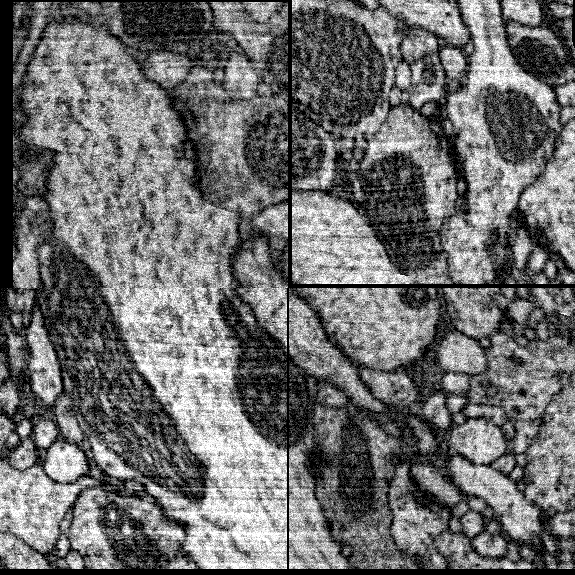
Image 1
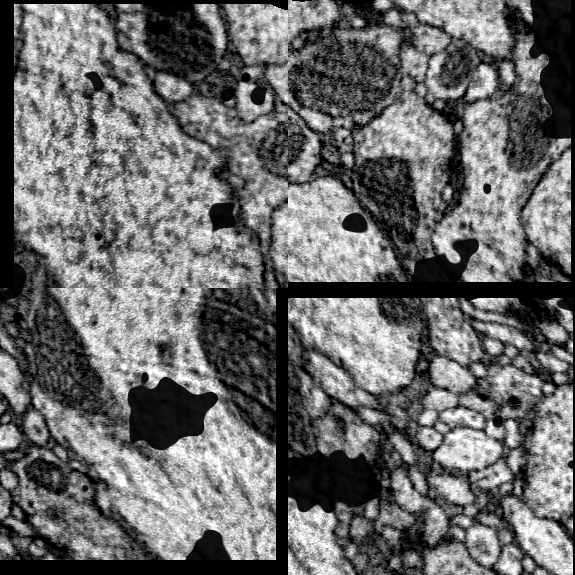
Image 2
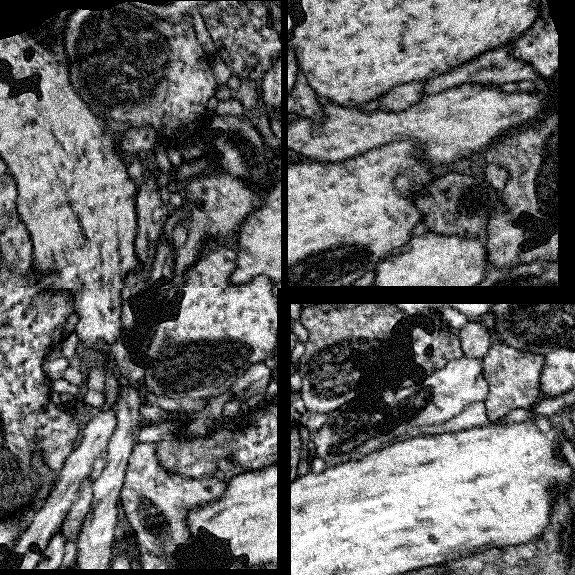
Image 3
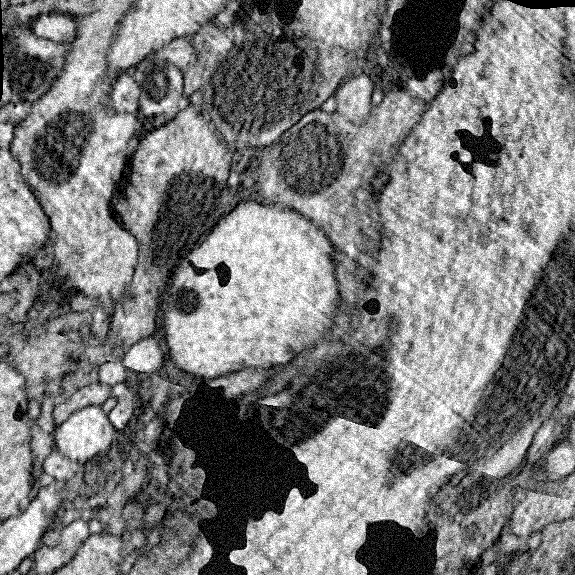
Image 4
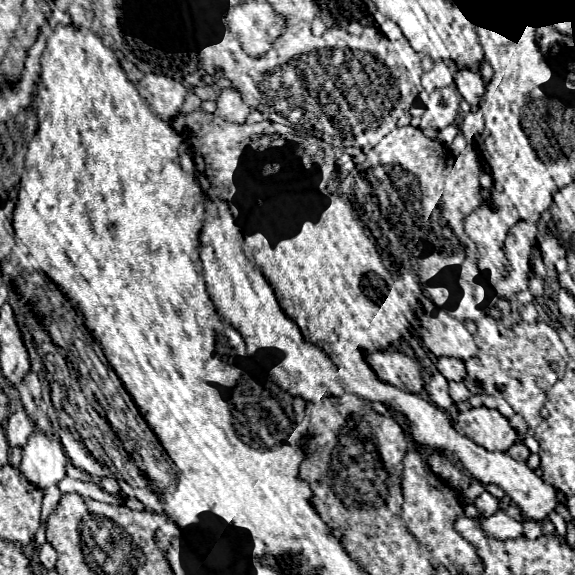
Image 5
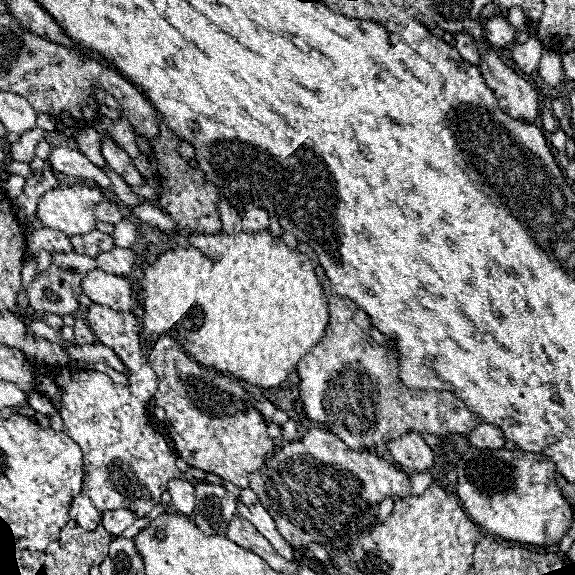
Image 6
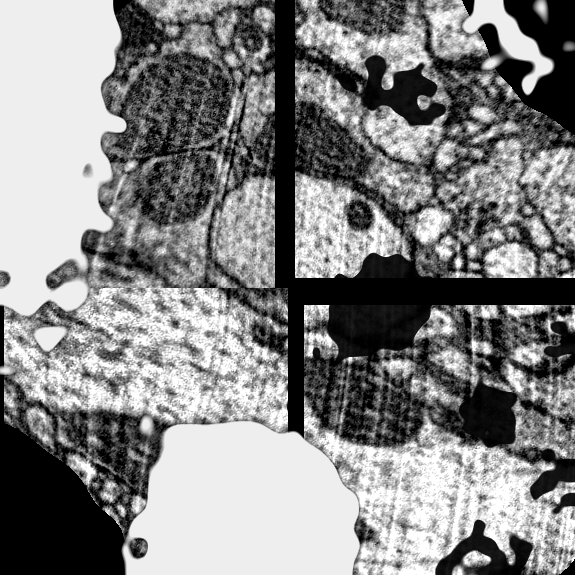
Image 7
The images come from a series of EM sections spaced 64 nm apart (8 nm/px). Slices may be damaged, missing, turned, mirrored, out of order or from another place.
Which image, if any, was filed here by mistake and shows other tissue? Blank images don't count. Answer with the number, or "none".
3

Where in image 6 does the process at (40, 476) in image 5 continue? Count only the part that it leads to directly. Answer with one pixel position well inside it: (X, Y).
(496, 31)

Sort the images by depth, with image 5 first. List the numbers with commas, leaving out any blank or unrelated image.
5, 1, 7, 4, 2, 6

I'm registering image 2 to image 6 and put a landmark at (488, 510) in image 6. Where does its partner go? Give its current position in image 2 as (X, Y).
(200, 11)

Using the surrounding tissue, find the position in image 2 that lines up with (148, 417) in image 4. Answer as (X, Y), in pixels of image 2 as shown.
(398, 443)

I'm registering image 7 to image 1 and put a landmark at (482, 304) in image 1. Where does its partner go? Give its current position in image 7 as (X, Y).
(408, 174)

